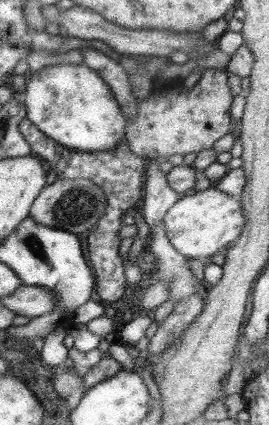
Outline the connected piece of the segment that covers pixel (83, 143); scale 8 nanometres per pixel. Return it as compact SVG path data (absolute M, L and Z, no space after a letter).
M56 64L29 72L26 91L18 96L27 109L27 118L50 139L61 146L78 151L104 151L118 146L126 137L127 119L110 86L97 71L82 64Z

